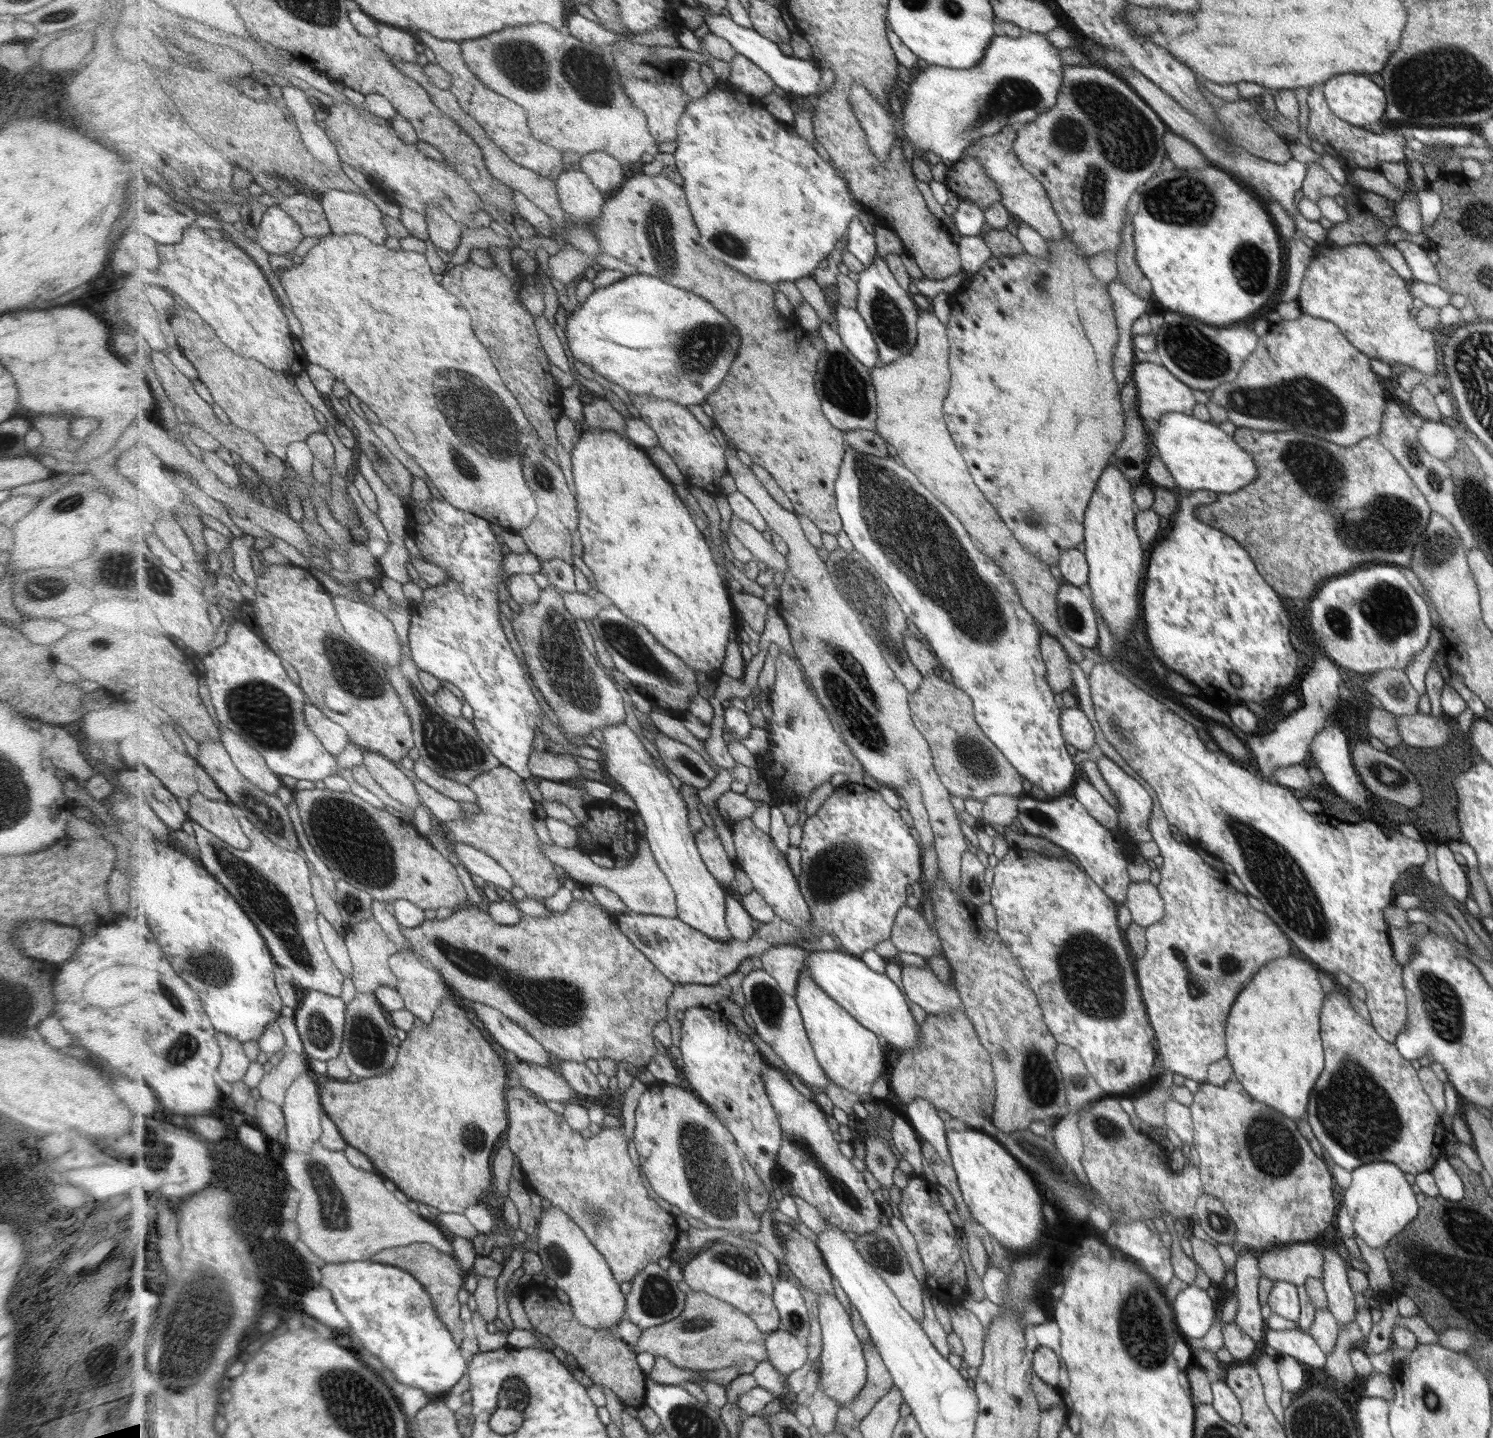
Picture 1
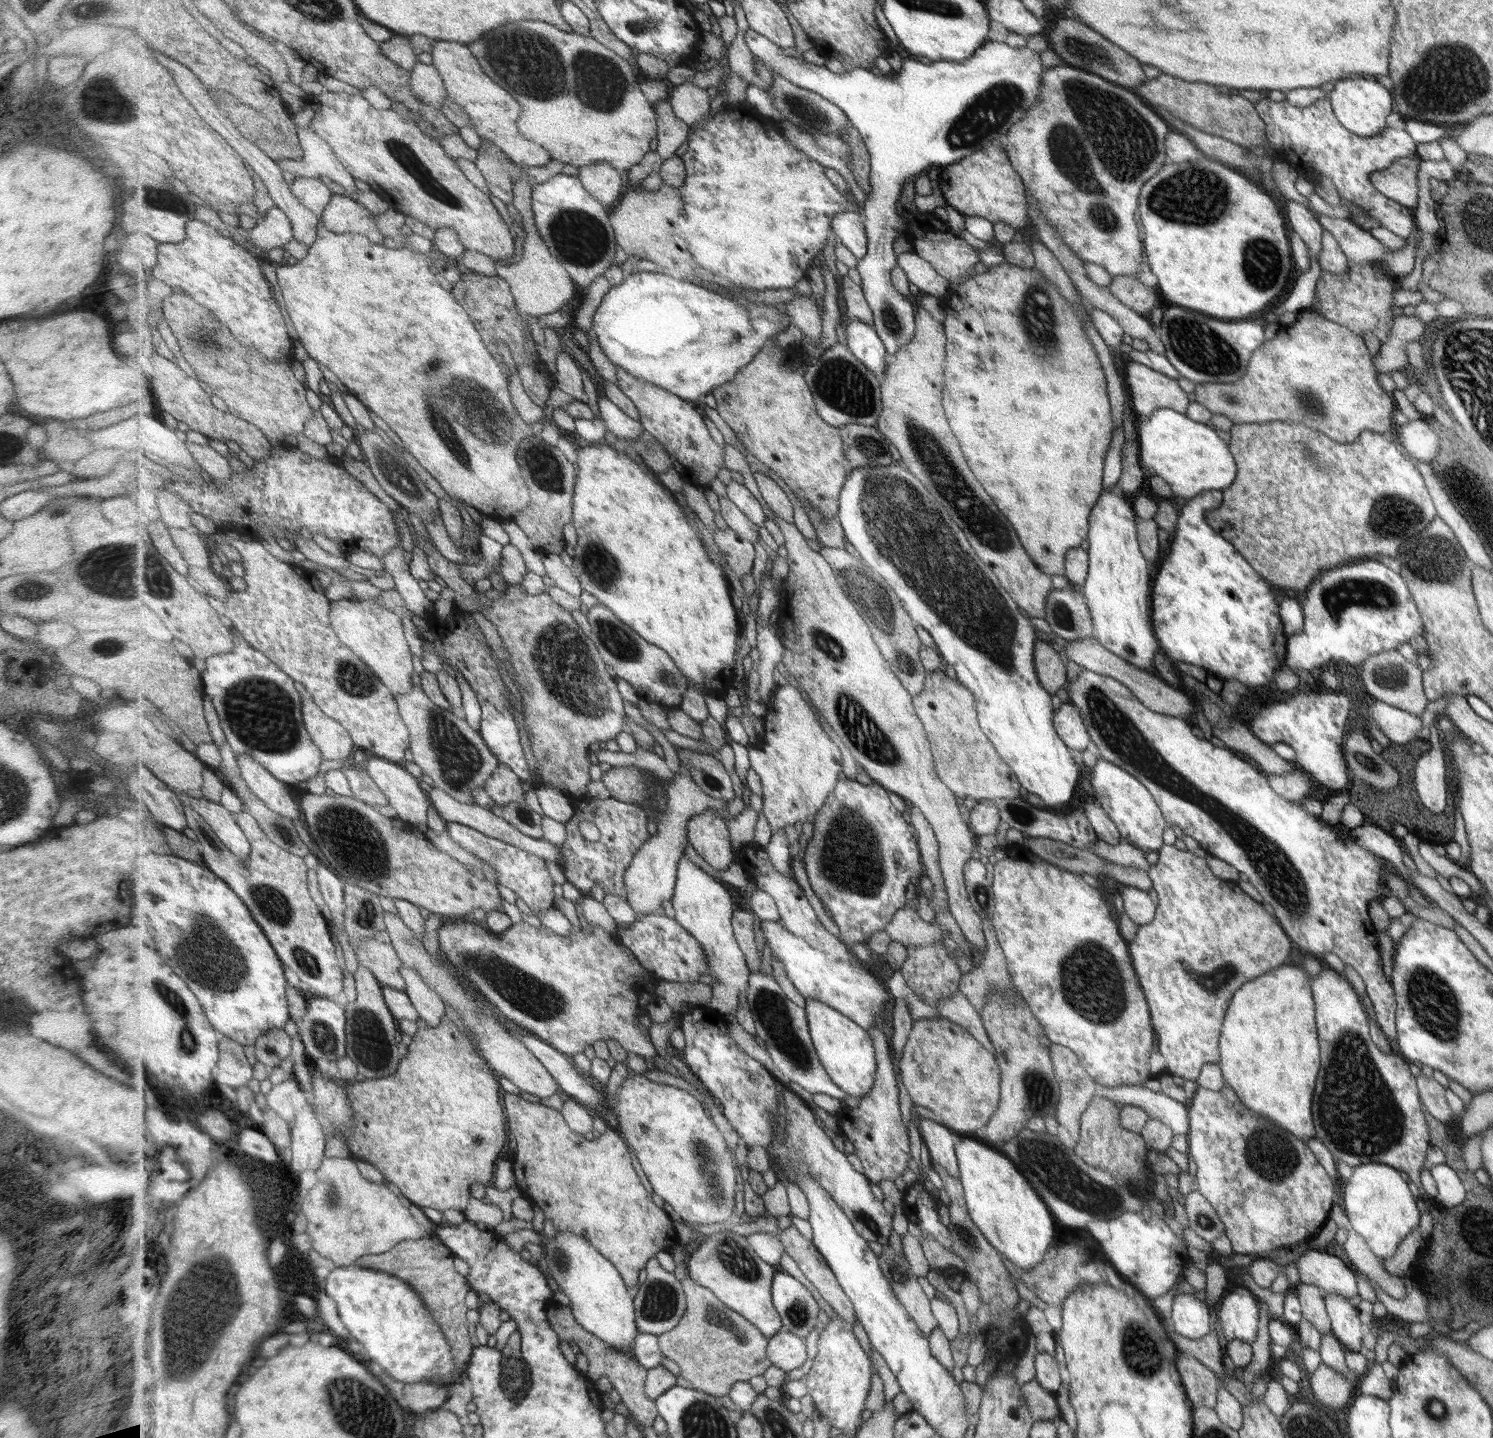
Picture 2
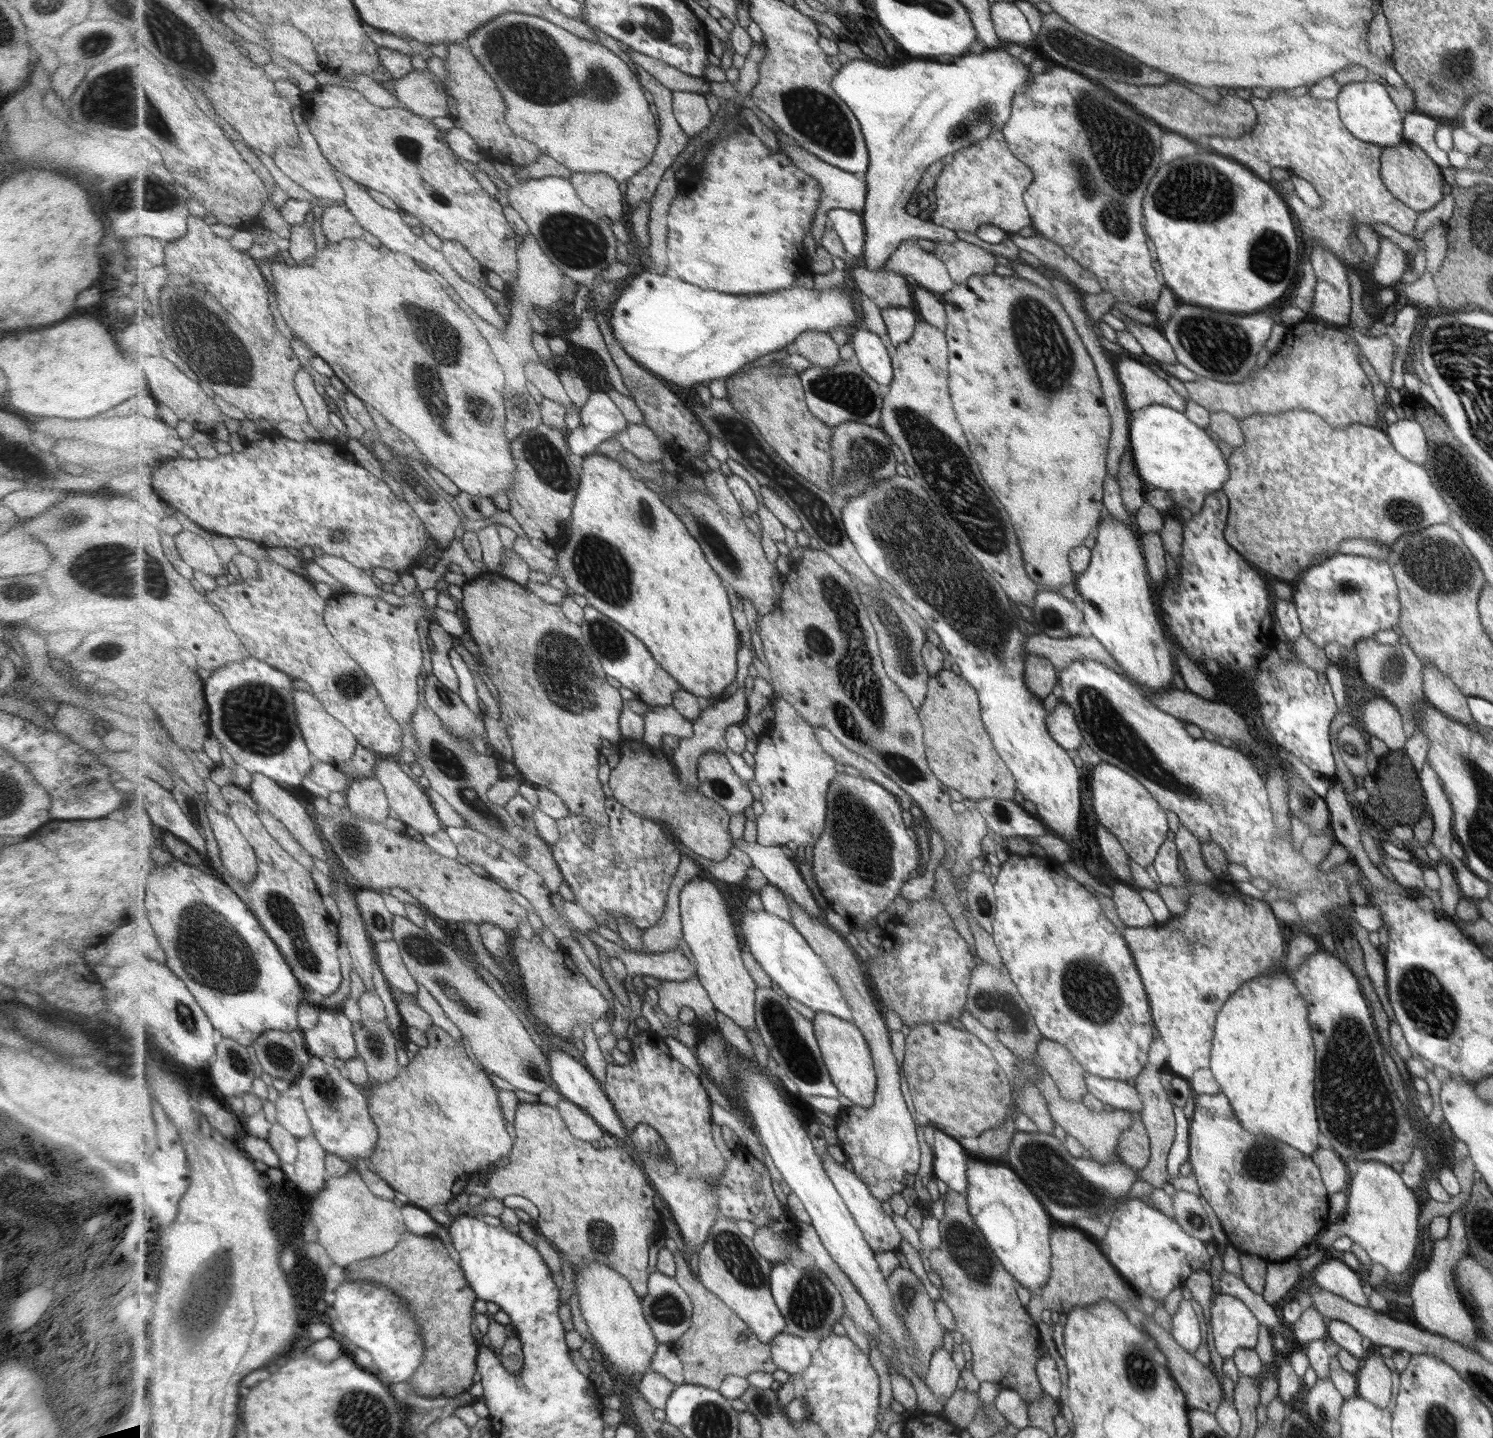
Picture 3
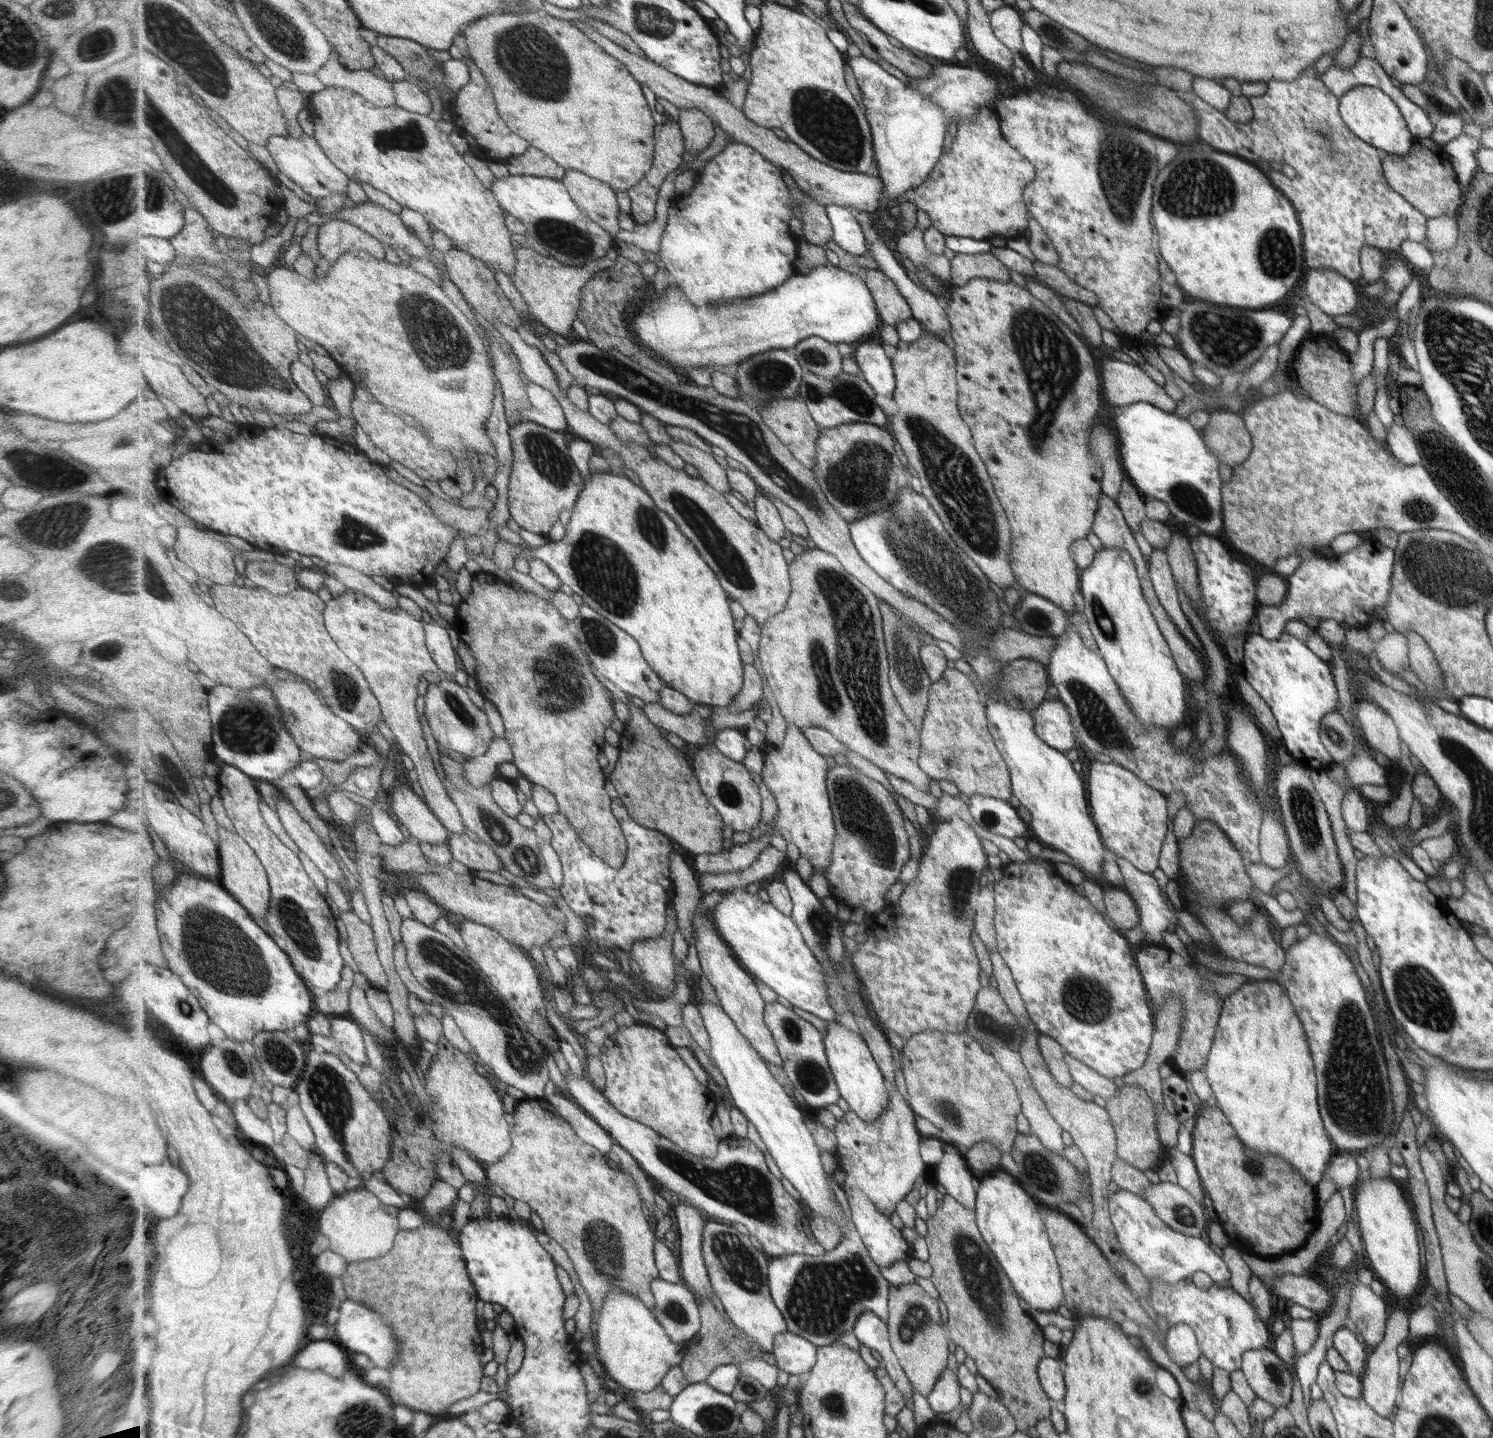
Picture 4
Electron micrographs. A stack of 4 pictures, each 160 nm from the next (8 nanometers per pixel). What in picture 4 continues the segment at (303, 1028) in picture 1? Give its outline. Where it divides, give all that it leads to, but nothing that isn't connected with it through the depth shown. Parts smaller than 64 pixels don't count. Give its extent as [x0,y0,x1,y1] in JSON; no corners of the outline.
[310,1016,368,1066]

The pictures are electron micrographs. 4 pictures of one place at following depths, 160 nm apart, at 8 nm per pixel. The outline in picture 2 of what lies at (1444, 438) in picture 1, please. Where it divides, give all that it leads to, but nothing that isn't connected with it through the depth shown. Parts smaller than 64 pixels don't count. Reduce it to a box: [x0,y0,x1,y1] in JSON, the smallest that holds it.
[1395,419,1439,463]

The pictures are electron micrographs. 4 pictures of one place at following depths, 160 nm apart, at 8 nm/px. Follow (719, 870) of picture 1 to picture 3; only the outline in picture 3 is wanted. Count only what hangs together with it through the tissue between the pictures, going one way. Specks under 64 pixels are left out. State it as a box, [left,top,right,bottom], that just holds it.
[610,738,731,862]

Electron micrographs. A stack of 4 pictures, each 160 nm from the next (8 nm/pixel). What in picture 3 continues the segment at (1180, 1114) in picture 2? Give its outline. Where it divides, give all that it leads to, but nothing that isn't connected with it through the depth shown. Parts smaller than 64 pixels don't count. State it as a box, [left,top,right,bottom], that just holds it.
[1084,1073,1143,1110]

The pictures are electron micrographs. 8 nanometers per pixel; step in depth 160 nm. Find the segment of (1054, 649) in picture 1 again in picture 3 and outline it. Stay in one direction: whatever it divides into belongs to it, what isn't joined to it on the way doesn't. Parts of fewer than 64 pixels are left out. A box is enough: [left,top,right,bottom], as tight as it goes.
[1025,653,1058,698]

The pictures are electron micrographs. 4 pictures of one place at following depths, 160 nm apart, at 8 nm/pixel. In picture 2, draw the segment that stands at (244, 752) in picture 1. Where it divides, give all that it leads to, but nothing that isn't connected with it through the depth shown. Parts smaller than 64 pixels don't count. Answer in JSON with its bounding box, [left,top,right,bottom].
[238,754,299,820]

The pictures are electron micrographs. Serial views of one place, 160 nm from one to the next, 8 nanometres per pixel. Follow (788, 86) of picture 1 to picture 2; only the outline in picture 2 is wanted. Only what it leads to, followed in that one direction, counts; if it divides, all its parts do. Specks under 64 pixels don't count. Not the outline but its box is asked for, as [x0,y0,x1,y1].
[745,28,1045,359]

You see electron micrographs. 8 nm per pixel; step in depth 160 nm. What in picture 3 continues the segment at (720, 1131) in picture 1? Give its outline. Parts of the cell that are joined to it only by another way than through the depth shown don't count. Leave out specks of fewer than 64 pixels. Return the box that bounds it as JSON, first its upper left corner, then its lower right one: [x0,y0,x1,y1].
[603,1030,728,1254]

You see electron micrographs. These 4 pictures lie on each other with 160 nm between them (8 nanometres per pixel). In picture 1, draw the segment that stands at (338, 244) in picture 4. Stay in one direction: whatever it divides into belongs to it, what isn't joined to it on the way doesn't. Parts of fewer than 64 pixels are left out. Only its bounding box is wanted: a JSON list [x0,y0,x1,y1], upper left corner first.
[322,189,389,245]

